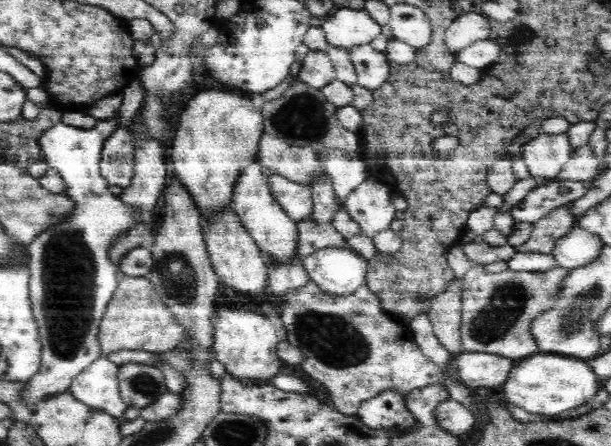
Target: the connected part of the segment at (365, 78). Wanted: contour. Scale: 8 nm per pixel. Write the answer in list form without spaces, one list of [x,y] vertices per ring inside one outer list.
[[[364,44],[349,47],[349,53],[358,75],[358,85],[375,90],[386,83],[390,76],[391,63],[385,52],[376,51],[371,44]]]

